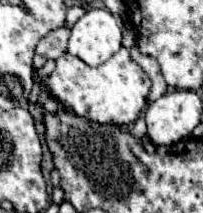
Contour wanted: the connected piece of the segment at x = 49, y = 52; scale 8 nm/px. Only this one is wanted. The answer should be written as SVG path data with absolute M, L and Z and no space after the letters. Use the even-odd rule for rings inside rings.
M63 24L63 28L55 28L51 30L47 36L43 36L43 40L39 40L37 48L35 48L35 58L33 64L39 68L43 66L47 60L57 60L65 50L67 50L67 40L69 40L69 26Z

